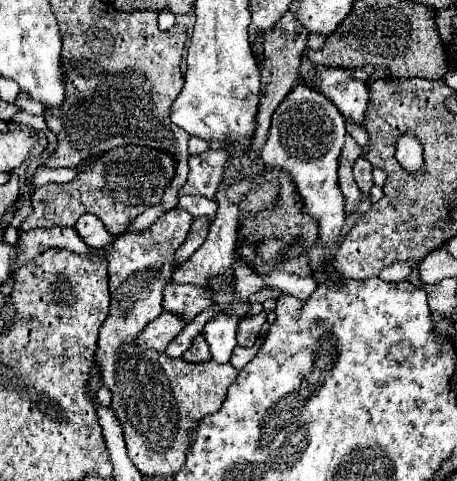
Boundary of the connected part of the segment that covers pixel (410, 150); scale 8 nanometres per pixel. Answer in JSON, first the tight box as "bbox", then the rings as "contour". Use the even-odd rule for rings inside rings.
{"bbox":[396,135,424,173],"contour":[[[402,135],[396,143],[396,159],[408,173],[422,173],[424,159],[422,159],[422,145],[414,135]]]}

